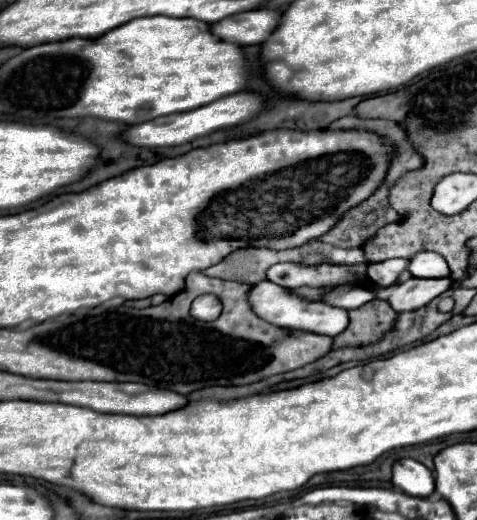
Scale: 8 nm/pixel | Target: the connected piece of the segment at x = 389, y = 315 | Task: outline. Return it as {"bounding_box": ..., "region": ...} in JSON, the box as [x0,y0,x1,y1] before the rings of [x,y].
{"bounding_box":[333,300,397,350],"region":[[[371,300],[361,308],[349,310],[349,326],[333,338],[333,350],[375,344],[395,326],[395,320],[397,312],[387,300]]]}

